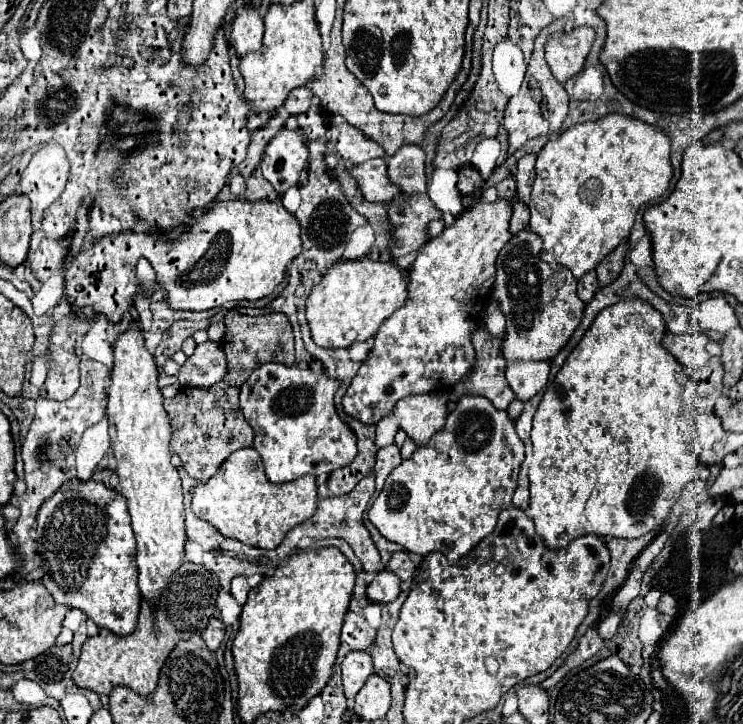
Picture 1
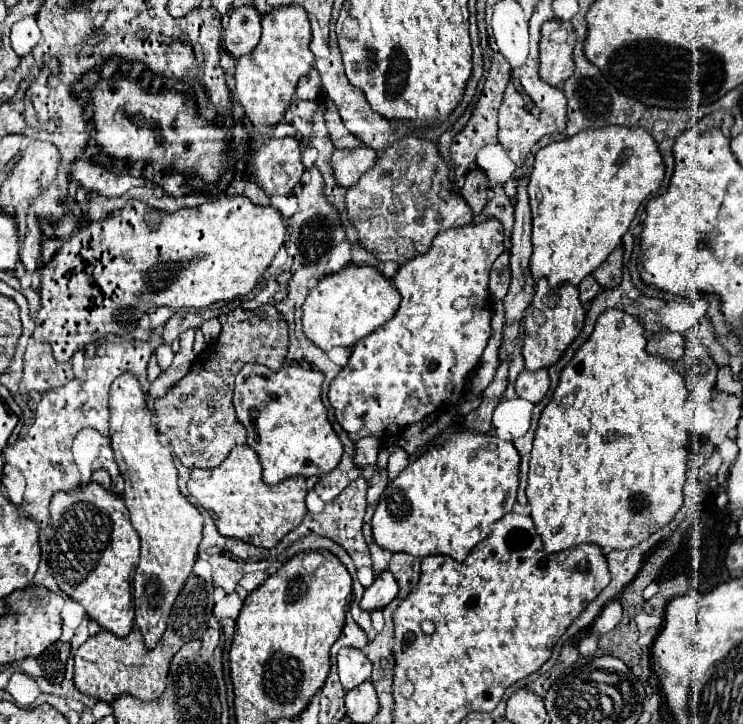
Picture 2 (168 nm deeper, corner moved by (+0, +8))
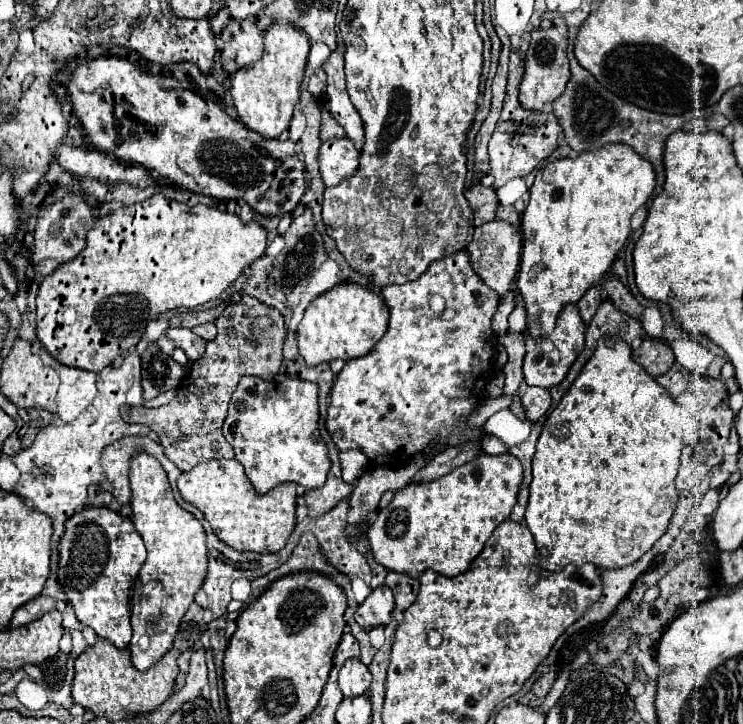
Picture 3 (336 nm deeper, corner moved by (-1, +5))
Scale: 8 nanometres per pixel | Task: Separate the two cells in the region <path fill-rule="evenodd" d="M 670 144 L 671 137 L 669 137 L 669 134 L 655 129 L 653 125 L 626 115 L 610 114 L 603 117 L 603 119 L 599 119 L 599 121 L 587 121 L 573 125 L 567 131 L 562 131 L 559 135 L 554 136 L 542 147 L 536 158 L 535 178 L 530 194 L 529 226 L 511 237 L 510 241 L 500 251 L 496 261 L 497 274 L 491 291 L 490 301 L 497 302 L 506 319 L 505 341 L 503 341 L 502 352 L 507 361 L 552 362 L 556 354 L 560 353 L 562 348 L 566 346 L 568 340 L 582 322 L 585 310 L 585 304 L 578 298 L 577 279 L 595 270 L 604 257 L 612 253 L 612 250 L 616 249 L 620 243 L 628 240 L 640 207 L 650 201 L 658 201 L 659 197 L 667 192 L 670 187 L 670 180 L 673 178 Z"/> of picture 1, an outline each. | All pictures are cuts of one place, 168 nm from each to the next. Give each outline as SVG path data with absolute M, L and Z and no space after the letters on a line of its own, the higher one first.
M610 114L599 121L576 124L554 136L542 147L535 164L535 178L530 194L531 229L540 239L540 259L549 267L565 267L580 279L595 270L620 243L628 240L638 210L650 201L658 201L673 178L671 137L633 117Z
M530 228L521 229L516 235L511 237L510 241L504 245L504 248L500 251L497 261L496 261L496 278L493 281L491 298L490 301L497 302L501 307L501 312L504 313L506 319L506 331L505 331L505 341L503 341L502 352L504 358L507 361L549 361L552 362L552 359L556 357L557 353L560 353L562 348L566 346L568 340L572 337L573 333L576 331L576 328L579 327L582 322L582 317L584 316L585 304L578 298L577 294L577 279L574 278L572 272L569 272L565 267L553 268L549 267L548 263L542 262L540 259L540 250L541 250L542 240L536 233L531 231Z

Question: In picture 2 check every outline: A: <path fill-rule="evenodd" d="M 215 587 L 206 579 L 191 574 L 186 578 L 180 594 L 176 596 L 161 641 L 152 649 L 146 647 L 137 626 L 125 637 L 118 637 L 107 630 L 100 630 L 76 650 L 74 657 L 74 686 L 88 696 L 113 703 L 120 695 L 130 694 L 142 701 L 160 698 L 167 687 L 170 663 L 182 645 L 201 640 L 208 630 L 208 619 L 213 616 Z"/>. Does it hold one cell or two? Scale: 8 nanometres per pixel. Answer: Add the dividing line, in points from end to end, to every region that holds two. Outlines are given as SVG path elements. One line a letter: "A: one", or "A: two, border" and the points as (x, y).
A: one

